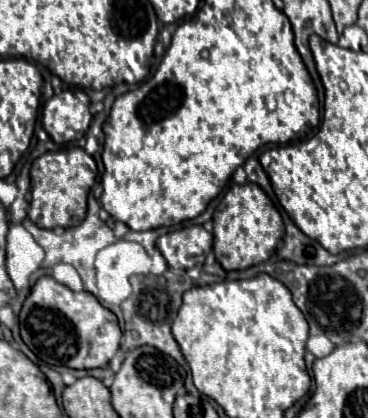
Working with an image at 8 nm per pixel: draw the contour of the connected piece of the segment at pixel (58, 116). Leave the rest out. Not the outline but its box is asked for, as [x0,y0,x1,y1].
[42,87,92,145]

